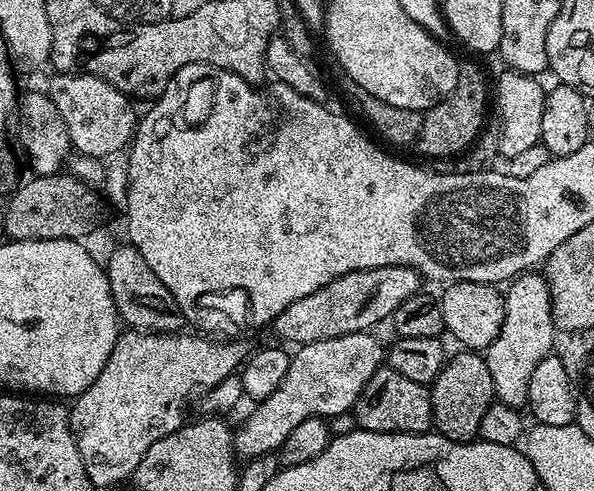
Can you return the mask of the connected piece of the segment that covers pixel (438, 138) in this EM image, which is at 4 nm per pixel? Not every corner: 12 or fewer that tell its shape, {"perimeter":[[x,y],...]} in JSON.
{"perimeter":[[461,61],[458,84],[423,111],[415,149],[463,155],[484,130],[490,78]]}

